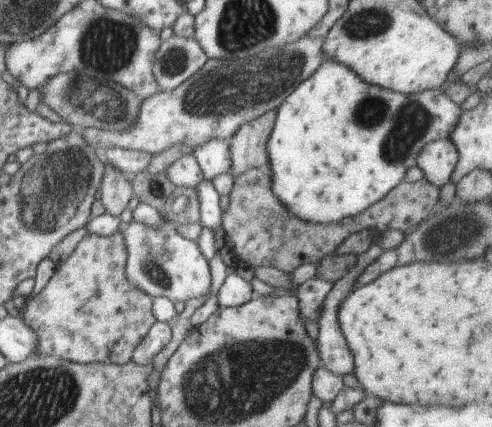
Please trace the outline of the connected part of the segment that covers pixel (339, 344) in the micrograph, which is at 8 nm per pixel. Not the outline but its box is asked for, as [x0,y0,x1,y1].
[316,242,384,376]

